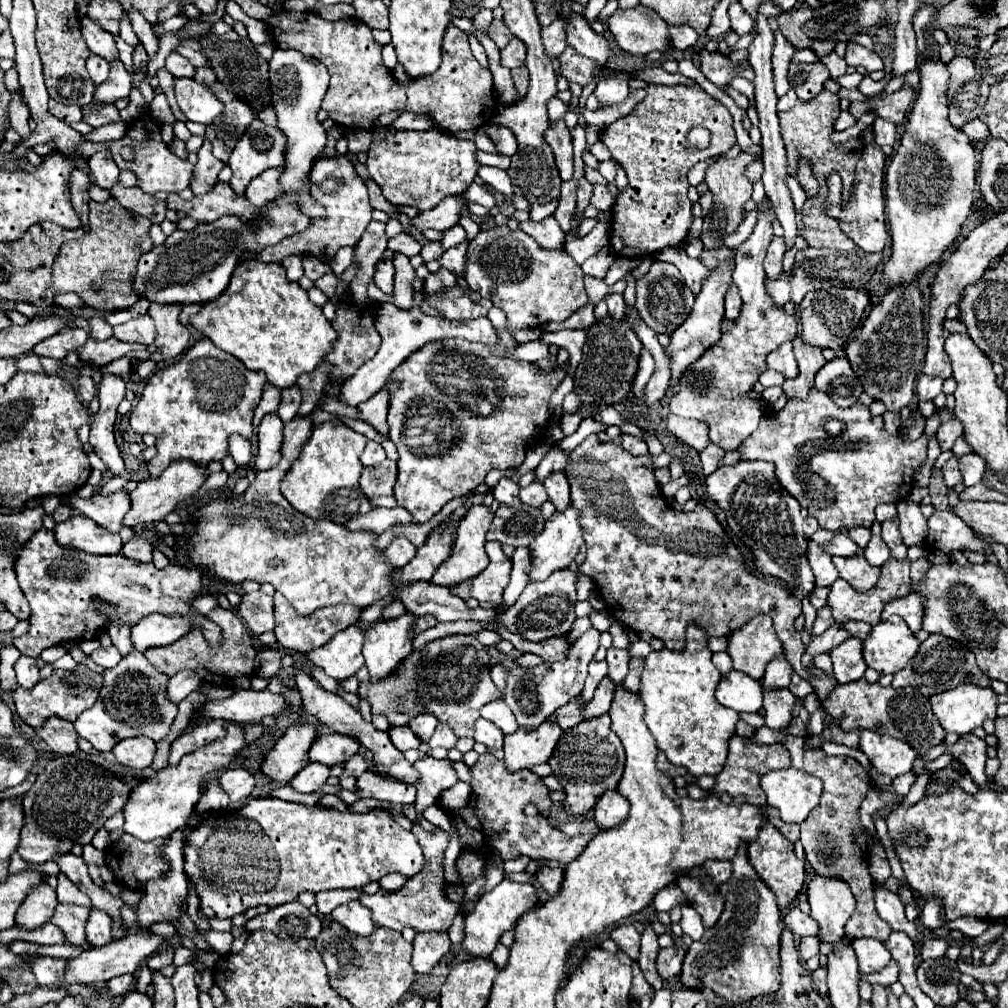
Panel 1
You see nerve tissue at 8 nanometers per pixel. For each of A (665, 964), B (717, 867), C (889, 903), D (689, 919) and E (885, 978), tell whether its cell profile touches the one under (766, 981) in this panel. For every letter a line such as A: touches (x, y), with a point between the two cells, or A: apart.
A: touches (682, 963)
B: touches (730, 874)
C: apart
D: touches (701, 937)
E: apart

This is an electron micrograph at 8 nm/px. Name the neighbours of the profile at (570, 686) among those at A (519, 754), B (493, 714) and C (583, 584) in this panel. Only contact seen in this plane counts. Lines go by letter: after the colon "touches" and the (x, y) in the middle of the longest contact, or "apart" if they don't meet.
A: touches (533, 726)
B: touches (512, 713)
C: apart

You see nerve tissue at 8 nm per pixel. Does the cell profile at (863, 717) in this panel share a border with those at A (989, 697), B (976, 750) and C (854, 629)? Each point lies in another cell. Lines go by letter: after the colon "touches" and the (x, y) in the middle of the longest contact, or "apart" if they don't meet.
A: touches (936, 716)
B: touches (931, 747)
C: apart

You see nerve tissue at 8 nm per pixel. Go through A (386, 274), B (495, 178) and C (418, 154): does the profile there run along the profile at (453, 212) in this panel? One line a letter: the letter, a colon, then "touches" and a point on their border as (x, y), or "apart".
A: apart
B: apart
C: touches (440, 201)

